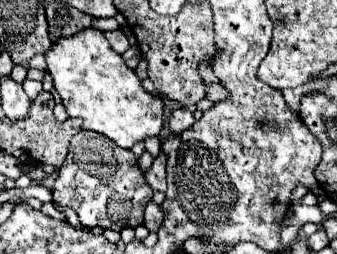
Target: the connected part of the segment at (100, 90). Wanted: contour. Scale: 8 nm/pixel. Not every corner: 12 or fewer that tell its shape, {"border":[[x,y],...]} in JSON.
{"border":[[102,31],[56,41],[68,115],[122,149],[160,135],[162,99]]}

